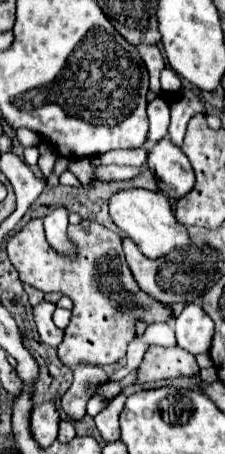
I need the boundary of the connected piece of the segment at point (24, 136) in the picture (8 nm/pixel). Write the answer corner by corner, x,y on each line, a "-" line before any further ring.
19,128
17,130
17,138
19,142
22,144
22,146
25,148
40,143
37,134
35,133
35,138
34,138
33,134
30,131
31,130
28,130
27,128

